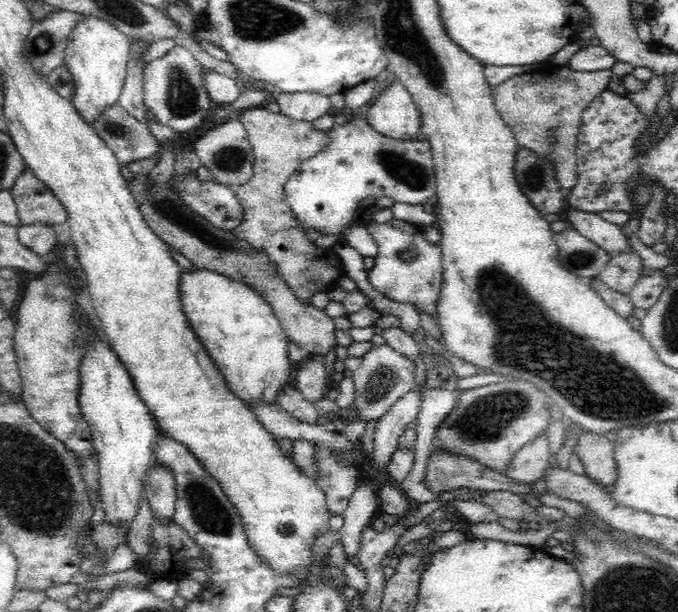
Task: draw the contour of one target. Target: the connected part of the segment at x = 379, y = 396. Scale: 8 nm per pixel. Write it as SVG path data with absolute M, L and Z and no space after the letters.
M373 341L372 348L361 358L361 366L351 374L356 388L356 398L352 405L357 411L354 418L358 421L375 422L386 415L390 407L412 388L415 382L416 366L414 361L402 356L398 350L386 342Z

